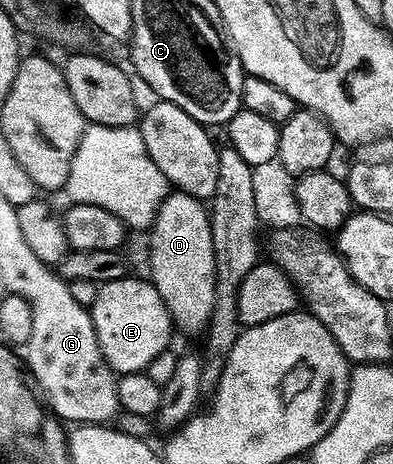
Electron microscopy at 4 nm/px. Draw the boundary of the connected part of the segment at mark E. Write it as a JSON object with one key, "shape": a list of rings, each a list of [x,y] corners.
{"shape":[[[127,276],[101,283],[89,311],[100,352],[115,375],[143,373],[146,366],[171,345],[170,313],[160,292],[156,292],[153,282],[145,277]]]}

